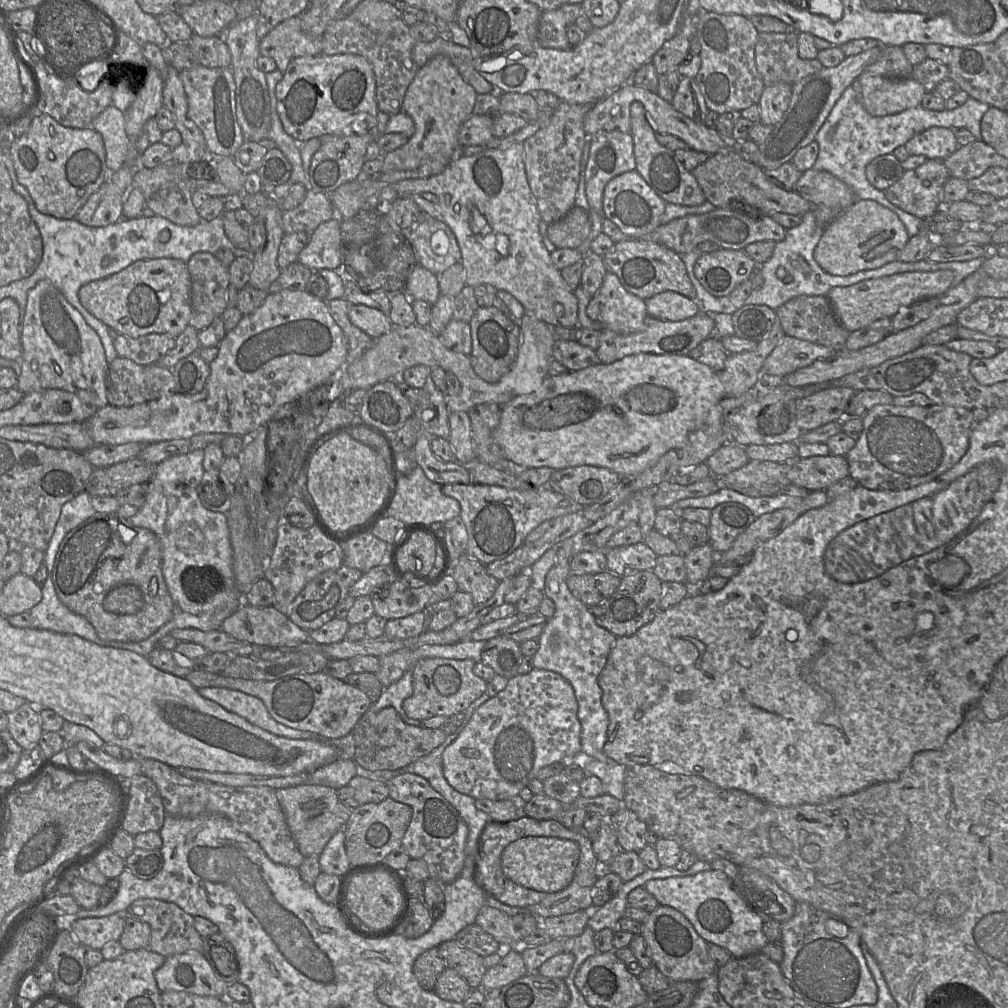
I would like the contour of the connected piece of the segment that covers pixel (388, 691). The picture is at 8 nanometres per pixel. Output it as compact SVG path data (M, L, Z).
M407 670L399 680L383 689L378 700L371 704L368 711L378 712L383 708L393 707L405 723L422 727L421 720L408 717L402 708L403 701L412 693L412 670Z

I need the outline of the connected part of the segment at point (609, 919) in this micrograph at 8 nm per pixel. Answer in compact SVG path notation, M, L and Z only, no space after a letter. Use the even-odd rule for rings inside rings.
M698 859L690 868L685 871L677 870L675 867L660 867L652 870L646 869L642 874L623 883L617 894L606 904L599 907L589 918L588 926L595 932L602 929L621 931L618 929L618 922L624 916L624 911L628 906L628 894L635 888L644 886L651 879L662 879L671 876L690 876L698 872L711 870L710 862Z

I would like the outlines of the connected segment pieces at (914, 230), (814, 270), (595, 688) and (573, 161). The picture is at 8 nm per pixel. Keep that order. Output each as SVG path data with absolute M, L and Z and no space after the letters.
M850 85L835 103L815 137L819 153L813 169L830 172L842 180L853 190L857 199L873 200L893 211L905 225L910 237L925 233L923 219L901 210L886 198L884 191L870 184L866 177L866 166L878 156L893 153L914 135L931 127L966 128L976 140L982 140L981 119L990 107L989 104L970 97L962 106L953 110L935 111L920 104L899 113L873 116L865 109L857 92Z
M811 210L802 215L801 219L802 221L798 226L786 229L785 239L776 242L771 258L765 263L758 265L757 270L763 277L763 285L751 292L749 297L745 300L744 305L766 305L776 310L781 305L797 296L827 296L828 292L835 287L850 286L871 278L879 278L911 271L950 270L955 274L956 283L977 271L988 256L981 256L968 261L952 262L932 262L926 259L915 262L895 260L875 269L862 270L846 276L832 275L824 271L814 259L814 250L826 228L817 225Z
M558 544L553 566L545 578L544 596L555 604L553 616L547 619L537 639L538 649L533 655L533 667L560 674L573 687L578 703L577 716L581 724L581 751L589 756L600 754L607 739L608 714L602 706L602 690L598 676L604 668L616 636L595 622L588 606L575 598L566 585L571 574L570 557Z
M560 101L549 124L523 143L527 181L541 220L551 224L563 218L575 205L581 174L589 155L588 135L583 128L585 115L597 103L569 104Z

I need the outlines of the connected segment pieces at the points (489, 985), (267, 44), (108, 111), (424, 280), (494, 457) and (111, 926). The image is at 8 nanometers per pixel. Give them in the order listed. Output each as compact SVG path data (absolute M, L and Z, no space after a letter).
M511 949L498 964L486 970L481 989L489 991L515 981L527 974L527 968L522 957L522 950Z
M298 17L281 22L259 41L260 55L272 58L281 72L297 57L322 55L323 47L322 36L305 34Z
M109 106L94 118L91 128L102 136L107 168L111 173L119 170L129 155L124 114L118 108Z
M416 264L410 271L403 292L411 300L422 300L431 306L441 294L437 275L420 264Z
M480 404L472 407L467 415L470 419L471 439L477 460L512 475L518 475L525 470L507 459L493 438L493 432L500 421L500 406Z
M111 914L104 917L76 919L70 927L75 938L85 947L95 950L109 941L118 941L124 929L124 914Z

